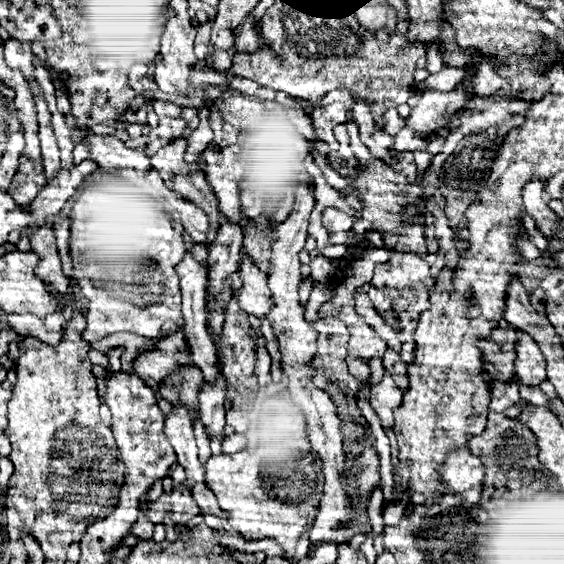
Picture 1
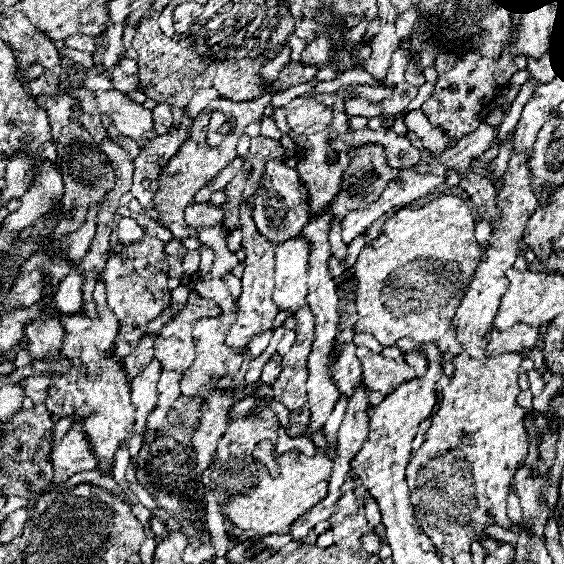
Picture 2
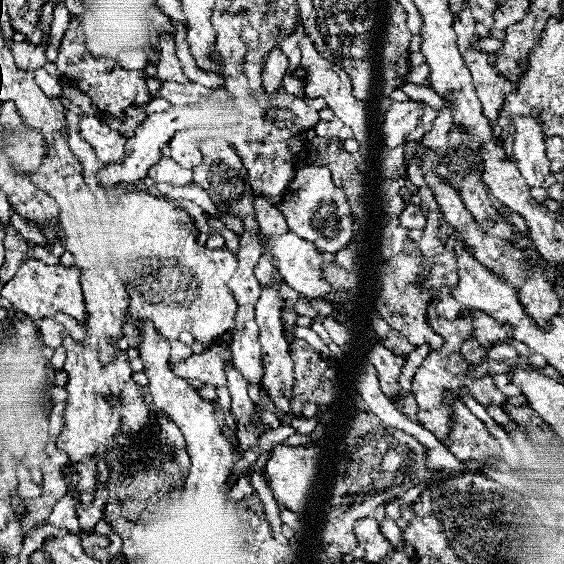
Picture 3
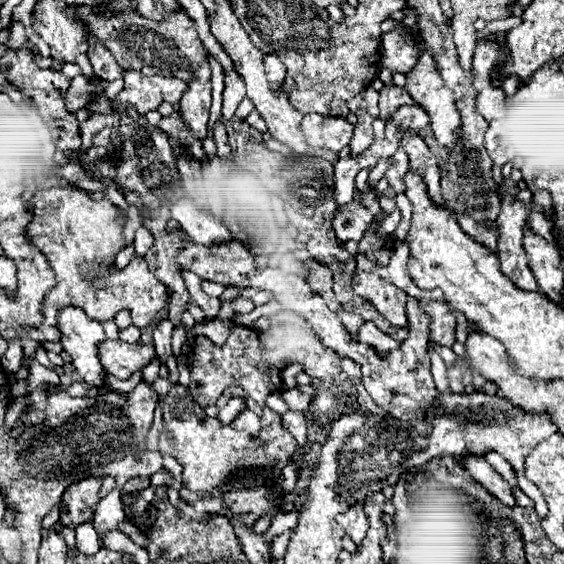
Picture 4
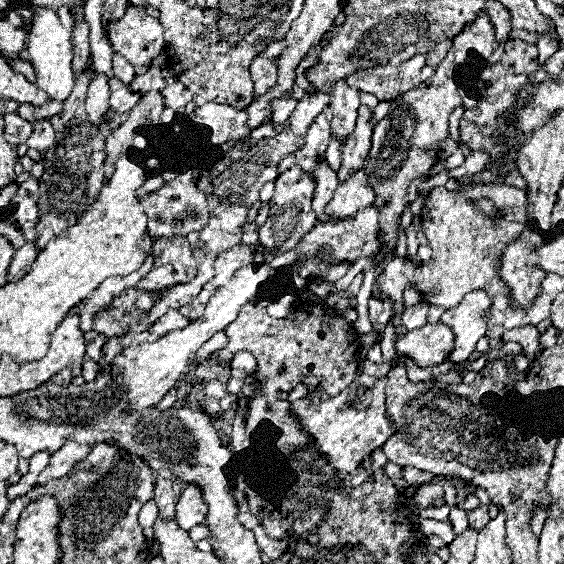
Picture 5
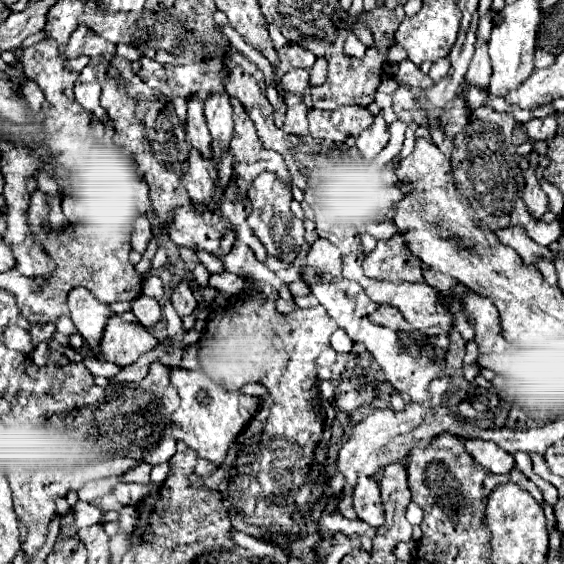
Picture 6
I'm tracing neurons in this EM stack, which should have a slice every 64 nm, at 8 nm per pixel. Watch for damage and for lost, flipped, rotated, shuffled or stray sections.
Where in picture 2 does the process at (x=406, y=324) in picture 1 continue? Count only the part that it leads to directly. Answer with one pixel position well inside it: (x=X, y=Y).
(x=137, y=281)

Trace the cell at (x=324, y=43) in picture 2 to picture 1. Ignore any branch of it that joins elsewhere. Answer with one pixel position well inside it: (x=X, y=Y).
(x=247, y=39)

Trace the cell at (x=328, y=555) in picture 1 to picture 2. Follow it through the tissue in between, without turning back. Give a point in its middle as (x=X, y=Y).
(x=196, y=555)

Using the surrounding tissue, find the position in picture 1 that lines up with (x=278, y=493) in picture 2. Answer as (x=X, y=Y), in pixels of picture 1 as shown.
(x=247, y=488)

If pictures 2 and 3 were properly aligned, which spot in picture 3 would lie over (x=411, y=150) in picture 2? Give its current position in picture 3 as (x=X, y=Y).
(x=177, y=149)

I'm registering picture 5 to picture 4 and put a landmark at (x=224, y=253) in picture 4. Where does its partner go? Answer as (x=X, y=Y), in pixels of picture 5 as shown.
(x=316, y=244)

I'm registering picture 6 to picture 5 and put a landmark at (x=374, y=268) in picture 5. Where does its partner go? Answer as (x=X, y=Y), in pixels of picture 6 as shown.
(x=189, y=268)

